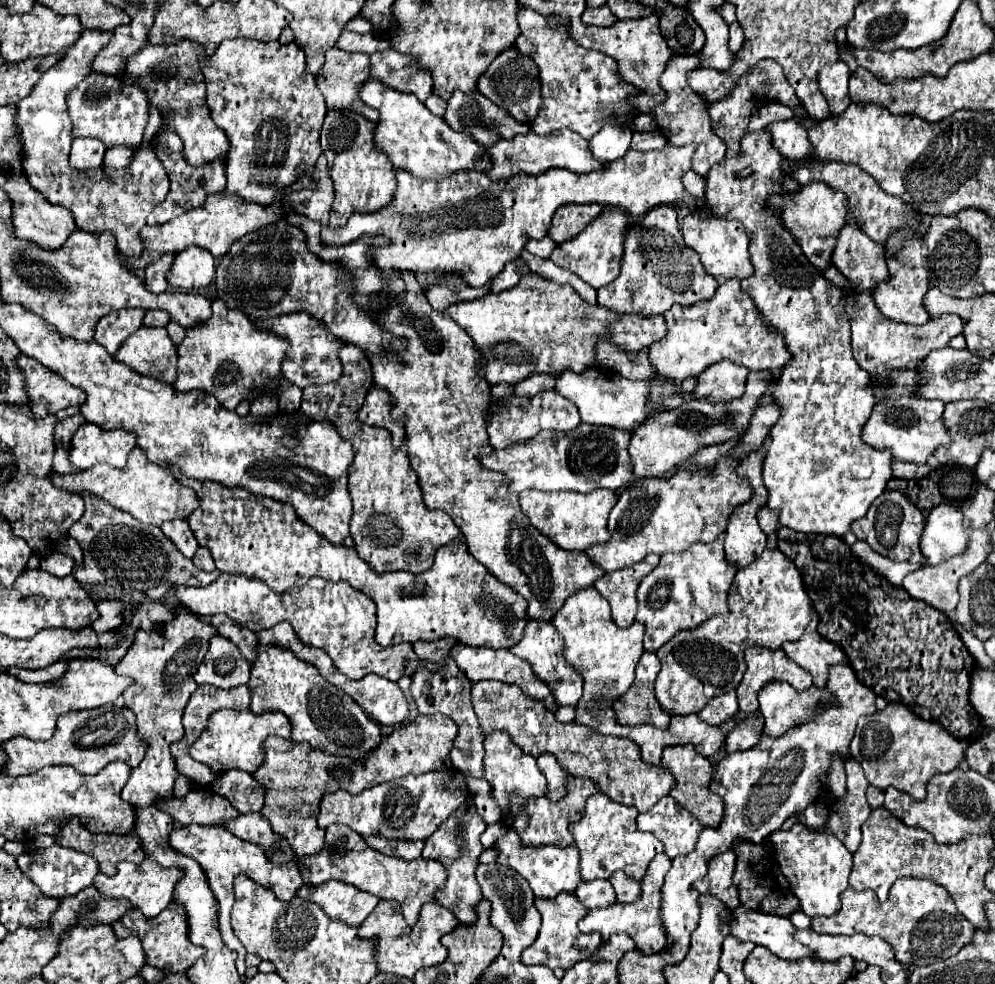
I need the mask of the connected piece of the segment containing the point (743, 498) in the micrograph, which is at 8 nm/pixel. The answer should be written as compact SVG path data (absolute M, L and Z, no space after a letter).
M771 402L759 406L755 416L751 418L751 426L747 428L743 442L731 456L719 460L717 468L707 472L699 468L681 470L671 480L653 480L645 478L643 484L635 484L625 490L617 504L609 514L609 534L611 540L607 544L597 544L587 548L587 556L593 564L603 568L605 572L615 572L621 568L629 568L637 564L647 554L665 554L665 552L683 552L695 542L711 542L715 540L727 526L727 516L733 506L747 502L753 494L751 486L737 476L735 466L737 458L749 454L759 448L779 418L779 408Z

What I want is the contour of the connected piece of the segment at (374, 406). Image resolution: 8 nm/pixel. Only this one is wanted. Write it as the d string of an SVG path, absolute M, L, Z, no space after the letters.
M371 388L367 392L365 404L359 408L357 416L361 422L369 424L369 426L377 426L377 428L387 428L391 422L391 396L385 390L379 388Z

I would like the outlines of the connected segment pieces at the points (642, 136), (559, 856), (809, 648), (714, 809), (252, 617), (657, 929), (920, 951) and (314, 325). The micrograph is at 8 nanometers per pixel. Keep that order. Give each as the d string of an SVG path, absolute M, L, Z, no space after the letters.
M634 132L630 147L639 151L651 151L663 149L663 144L667 144L667 139L663 134L653 134L653 132Z
M509 830L505 836L501 836L495 846L499 848L499 858L497 862L503 866L509 866L513 870L517 870L531 886L531 890L535 892L537 898L541 900L549 900L555 898L561 892L573 892L579 882L579 850L575 846L525 846L519 840L519 834L515 830Z
M813 610L811 622L805 628L803 636L791 644L783 644L783 650L787 652L787 656L791 660L795 660L799 666L803 666L805 670L811 672L815 686L823 688L827 682L829 666L837 664L837 662L845 662L847 656L843 654L843 650L837 644L819 636L817 626L819 626L819 616Z
M687 744L687 746L667 746L663 750L663 758L661 758L659 766L665 770L671 770L675 776L675 786L669 792L669 796L679 804L679 808L687 808L701 824L715 828L721 822L723 802L719 800L719 796L709 792L711 768L713 768L711 762L707 758L699 756L691 744Z
M221 572L219 580L211 582L209 586L203 588L177 586L175 590L177 590L177 600L183 606L187 606L191 612L201 616L227 614L229 618L251 628L253 632L259 632L263 628L273 628L275 624L287 620L303 644L325 650L333 658L337 670L353 680L359 680L361 676L373 672L391 682L397 682L403 676L413 678L417 668L427 668L429 672L439 670L439 664L419 660L411 644L399 644L391 648L383 648L381 644L375 644L375 628L377 628L375 604L363 592L355 592L355 588L347 584L347 580L329 582L323 578L311 578L303 588L297 590L289 588L287 592L275 592L259 578Z
M657 854L653 858L653 862L649 864L647 874L641 880L641 898L635 904L611 904L607 908L593 908L587 912L587 916L579 922L579 930L581 932L599 932L603 938L603 944L607 942L607 936L615 934L615 932L627 932L633 940L635 946L641 954L657 954L661 950L667 948L667 940L665 940L665 932L659 924L659 904L661 904L661 884L663 878L667 874L667 856L665 854Z
M899 878L893 884L885 902L881 902L875 892L857 892L847 888L841 896L841 910L829 918L813 918L811 930L819 934L867 934L881 936L891 944L895 958L905 966L927 966L939 960L955 956L971 938L973 924L957 910L949 894L931 880L921 878Z
M295 312L287 316L275 316L275 320L255 320L255 324L259 324L259 328L271 328L271 332L287 340L289 350L287 360L283 362L283 376L291 384L307 388L311 384L329 384L339 380L341 376L341 360L337 356L339 340L331 332L327 332L321 322L311 320L311 316L307 316L305 312Z

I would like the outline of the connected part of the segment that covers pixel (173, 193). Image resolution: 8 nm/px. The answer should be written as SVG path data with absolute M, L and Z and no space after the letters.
M161 132L161 134L153 136L153 150L159 156L159 162L163 164L163 168L167 170L167 176L169 176L169 182L171 182L171 190L169 190L167 198L161 204L157 204L153 208L153 212L147 216L147 224L149 226L165 224L167 220L177 216L179 212L195 208L195 206L201 206L209 194L221 192L225 188L225 160L213 160L211 164L191 166L191 164L185 162L181 148L183 148L181 140L171 132Z

